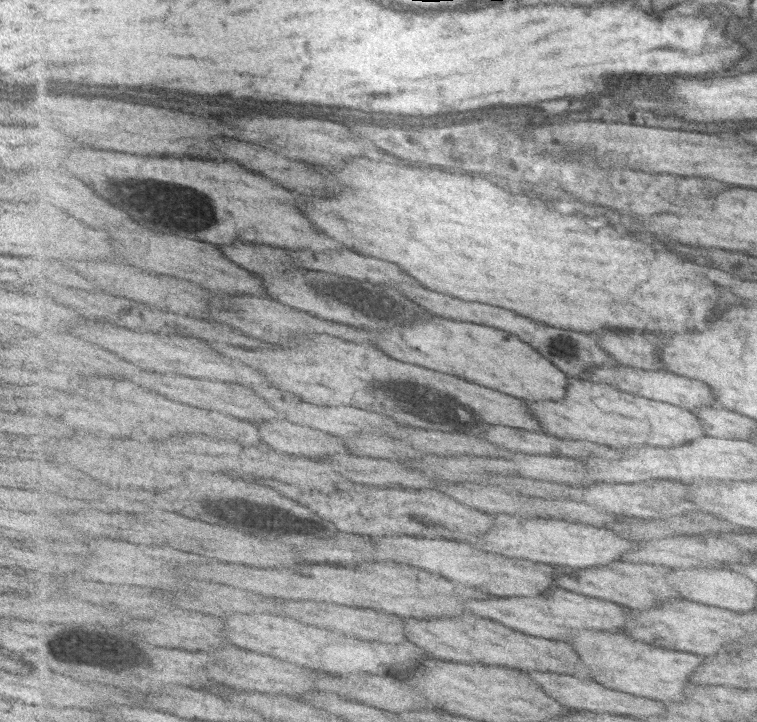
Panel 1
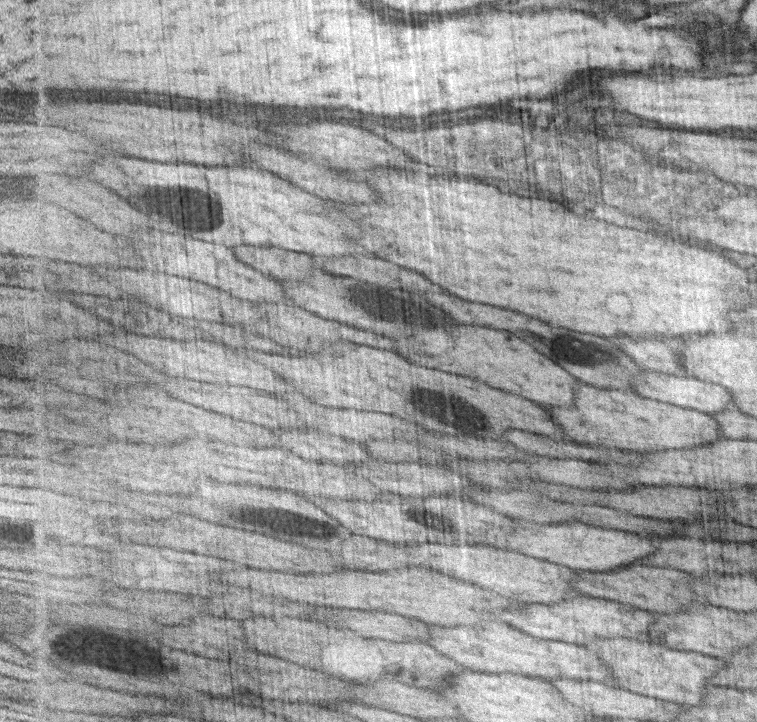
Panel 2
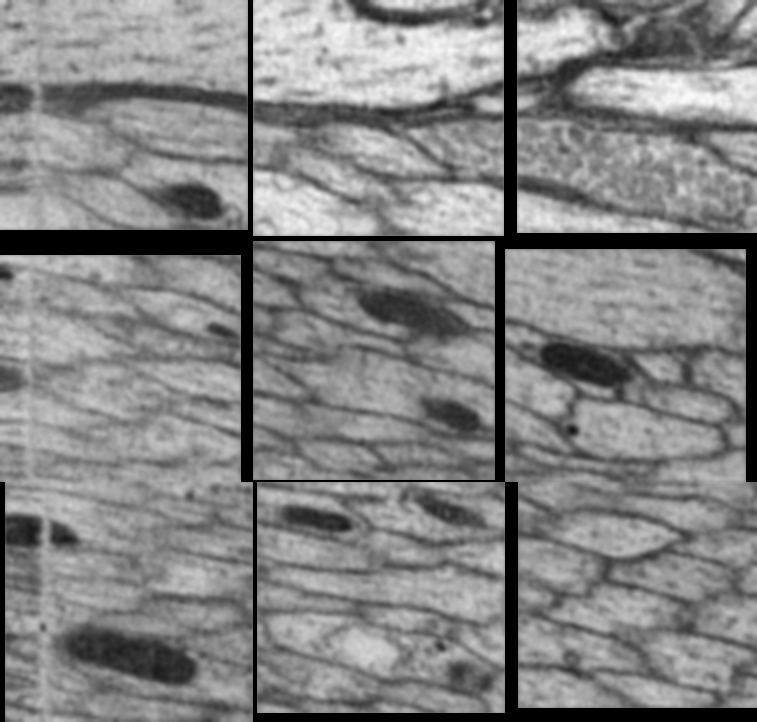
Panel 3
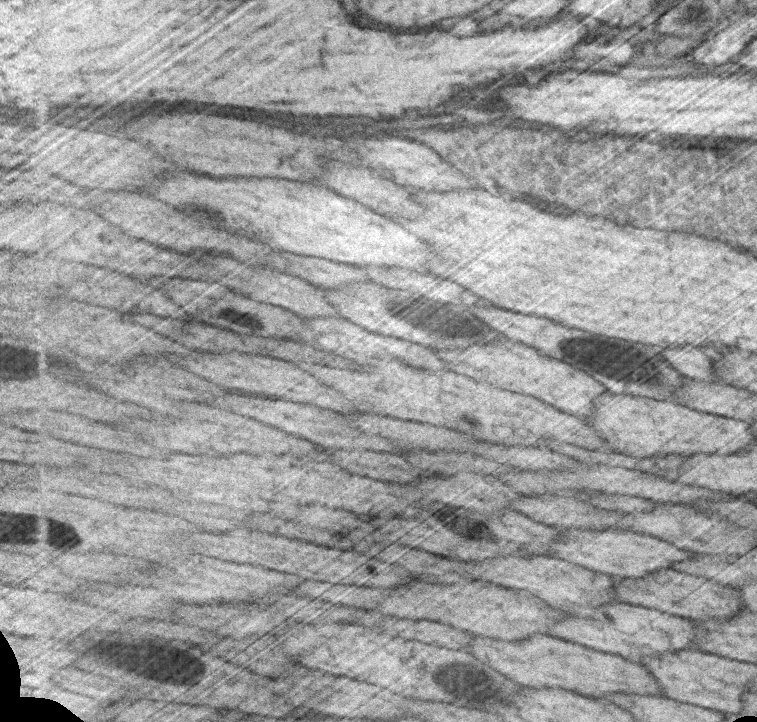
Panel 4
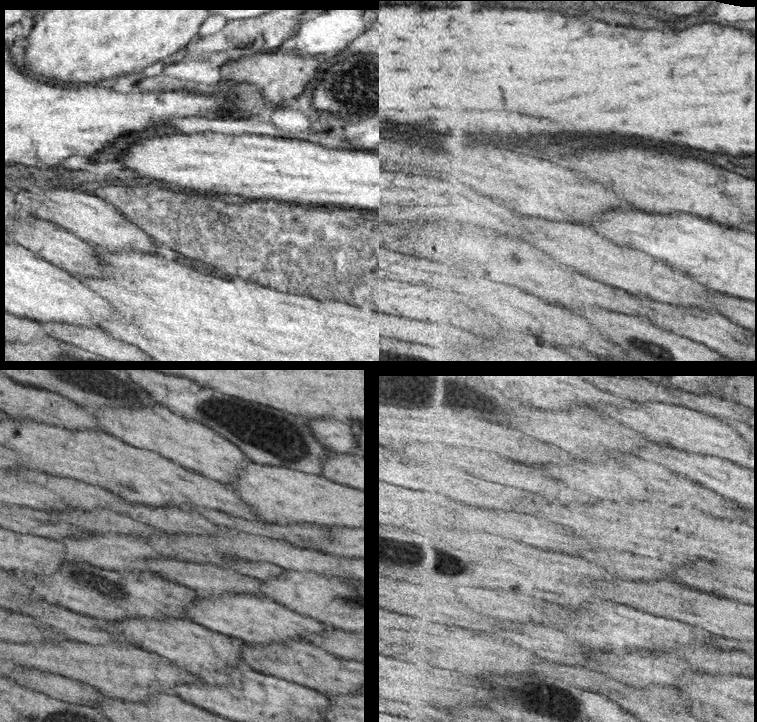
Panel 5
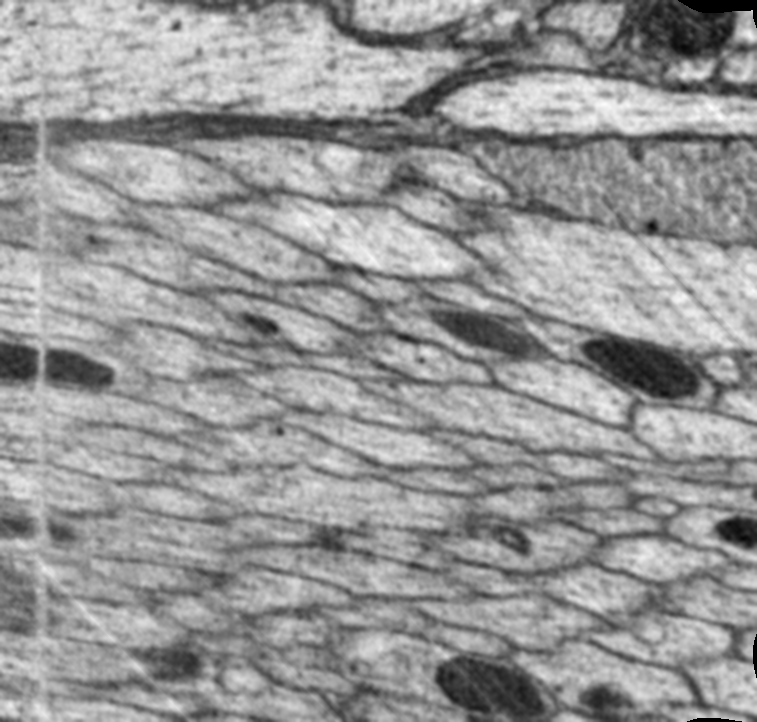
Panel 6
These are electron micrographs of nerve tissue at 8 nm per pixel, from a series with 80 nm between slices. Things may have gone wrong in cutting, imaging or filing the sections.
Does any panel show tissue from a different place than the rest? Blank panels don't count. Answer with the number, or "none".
none

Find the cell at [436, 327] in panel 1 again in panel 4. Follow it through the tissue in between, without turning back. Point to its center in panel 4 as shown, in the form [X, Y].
[510, 365]

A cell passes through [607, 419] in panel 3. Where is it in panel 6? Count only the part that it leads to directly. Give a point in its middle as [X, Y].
[677, 434]

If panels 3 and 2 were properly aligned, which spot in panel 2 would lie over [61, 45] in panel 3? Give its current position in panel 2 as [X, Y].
[65, 56]

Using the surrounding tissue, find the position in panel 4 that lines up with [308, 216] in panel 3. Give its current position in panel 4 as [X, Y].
[309, 222]

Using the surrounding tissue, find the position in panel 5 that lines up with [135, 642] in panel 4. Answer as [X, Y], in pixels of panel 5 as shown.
[513, 677]

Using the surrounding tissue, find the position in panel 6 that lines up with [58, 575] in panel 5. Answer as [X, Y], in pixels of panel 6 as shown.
[441, 525]

